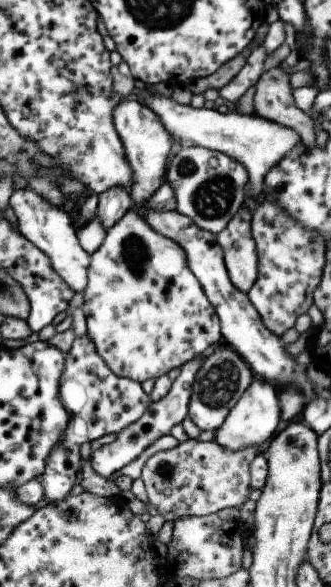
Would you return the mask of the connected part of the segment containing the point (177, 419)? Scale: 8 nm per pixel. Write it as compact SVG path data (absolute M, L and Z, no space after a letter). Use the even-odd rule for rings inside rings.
M205 355L191 359L182 365L181 373L175 381L167 395L158 402L152 402L149 409L135 422L128 425L121 433L116 435L116 441L105 444L94 450L90 454L90 461L93 469L104 478L109 479L113 473L117 473L131 461L135 461L140 453L147 449L154 441L162 435L168 435L171 427L182 423L188 416L188 405L192 394L192 385L195 383L195 376L201 367Z

